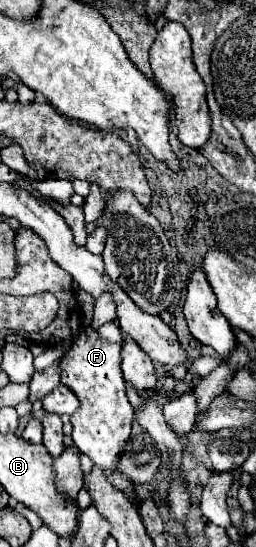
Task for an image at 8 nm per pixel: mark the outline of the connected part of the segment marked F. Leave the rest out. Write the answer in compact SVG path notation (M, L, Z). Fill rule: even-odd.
M114 322L102 326L102 330L92 330L89 326L82 327L76 342L72 342L70 350L60 360L60 382L70 388L80 400L80 408L72 414L70 422L74 426L72 440L82 450L82 454L90 456L90 460L104 472L106 480L114 490L126 494L126 498L140 506L136 486L132 480L118 470L120 454L124 452L124 444L130 438L134 408L128 402L124 390L124 378L120 370L120 346L122 334Z

